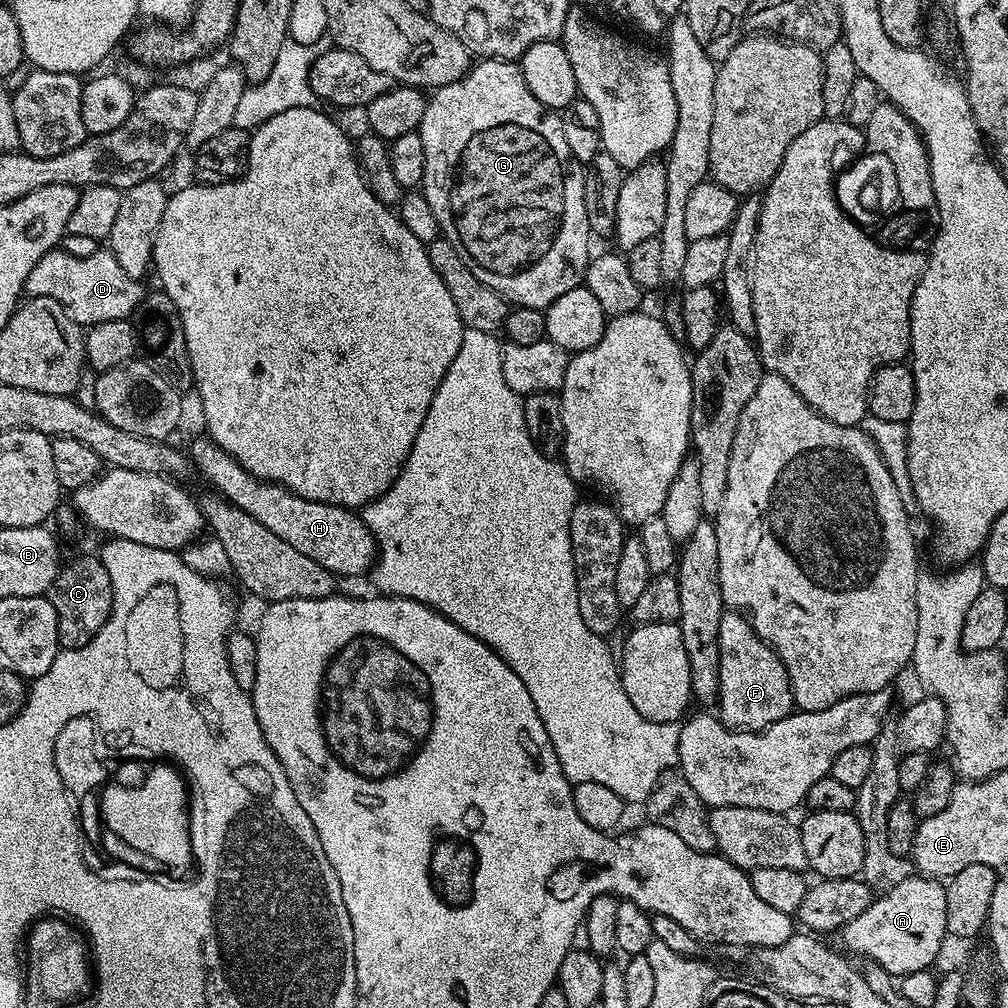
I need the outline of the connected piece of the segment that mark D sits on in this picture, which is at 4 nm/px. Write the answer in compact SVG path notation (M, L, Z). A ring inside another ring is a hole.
M53 250L40 259L34 270L30 270L24 292L29 297L54 298L54 302L68 309L77 324L91 326L107 320L129 319L146 295L144 286L141 281L130 278L130 274L126 274L110 254L97 254L83 260L63 250Z

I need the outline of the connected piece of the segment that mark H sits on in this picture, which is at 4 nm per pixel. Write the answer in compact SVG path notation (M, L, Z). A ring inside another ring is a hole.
M201 434L193 442L190 455L195 471L199 475L201 472L225 500L258 518L258 522L262 522L270 534L278 534L282 542L290 542L294 550L306 554L306 558L314 558L318 566L326 566L333 576L360 576L371 569L376 559L376 539L355 511L339 508L336 504L307 500L280 484L251 476L233 456L226 454L226 450L222 450L222 446L215 444L207 435Z

